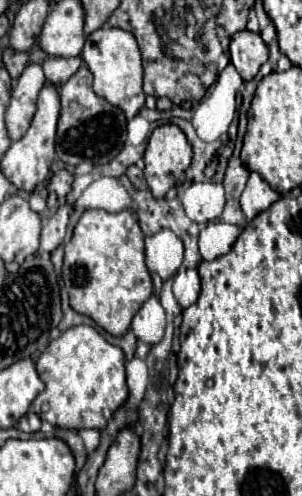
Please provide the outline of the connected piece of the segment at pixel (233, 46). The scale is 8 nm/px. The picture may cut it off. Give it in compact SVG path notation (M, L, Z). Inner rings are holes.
M238 31L230 41L230 57L244 81L250 81L268 61L268 47L258 33Z

